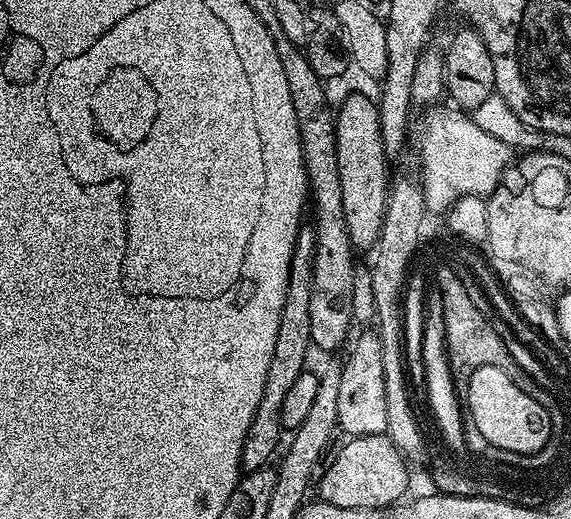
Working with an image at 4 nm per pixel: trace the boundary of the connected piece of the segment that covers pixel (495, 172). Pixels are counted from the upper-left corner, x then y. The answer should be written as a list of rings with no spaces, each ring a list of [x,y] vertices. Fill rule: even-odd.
[[[433,107],[426,112],[429,114],[421,125],[421,138],[417,141],[417,157],[421,160],[419,180],[425,196],[425,207],[430,214],[441,212],[444,214],[453,208],[456,201],[467,195],[485,197],[494,193],[507,166],[515,157],[510,145],[503,139],[495,139],[495,135],[487,135],[487,131],[483,131],[483,127],[479,127],[476,120],[466,110],[456,107],[441,108]]]

